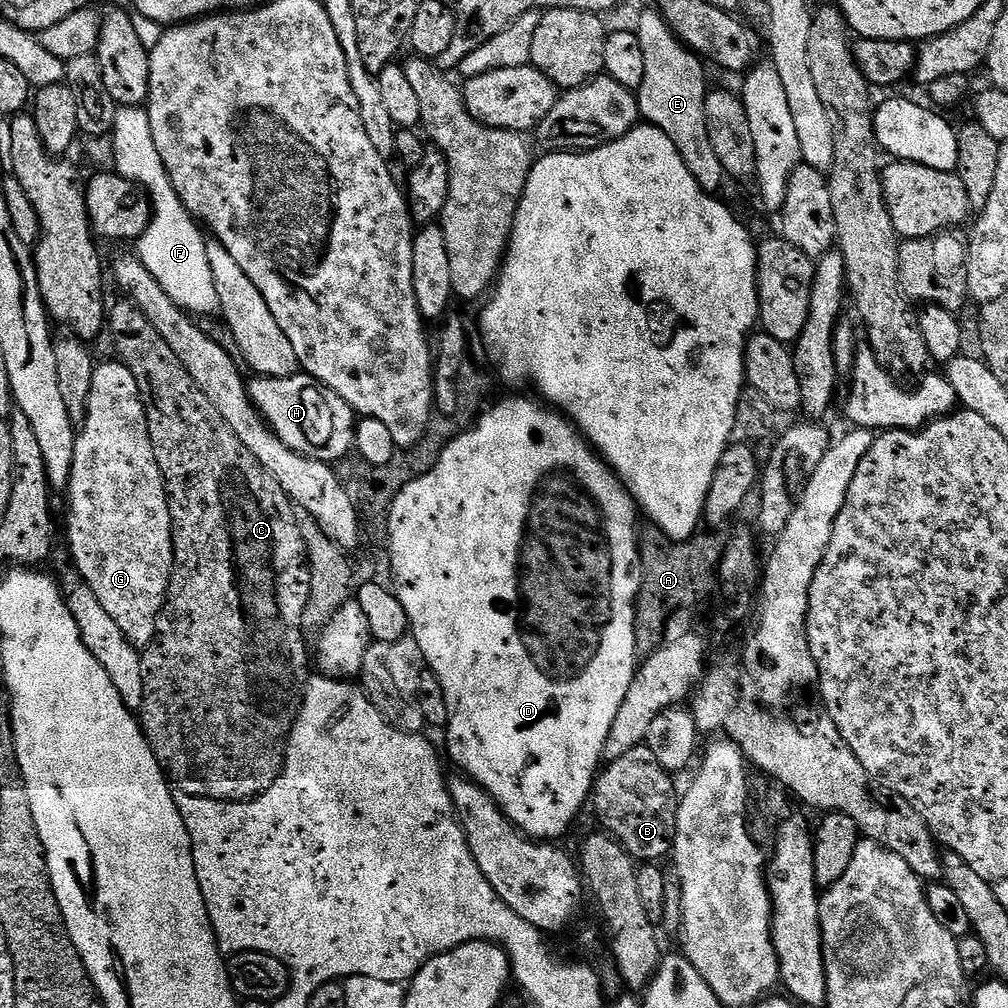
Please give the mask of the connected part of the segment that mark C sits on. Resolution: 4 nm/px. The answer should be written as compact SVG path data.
M120 298L116 305L109 307L106 312L106 328L112 331L112 344L116 347L115 355L124 364L130 374L134 374L134 382L138 382L140 397L146 410L150 442L154 450L154 458L158 462L158 470L162 470L164 489L168 495L170 518L172 519L172 549L174 550L174 566L168 587L168 601L160 612L160 620L156 624L156 639L143 649L142 682L145 683L144 701L138 711L140 727L149 746L154 750L158 762L164 767L165 773L174 781L175 787L186 796L205 796L211 800L231 800L239 802L251 800L253 796L261 796L280 777L284 768L284 752L288 749L288 736L292 733L292 724L298 718L300 707L304 701L304 688L308 685L308 648L304 645L306 633L304 630L304 611L310 598L312 585L312 569L308 567L306 551L306 532L300 529L296 521L297 509L288 495L278 486L274 474L242 446L238 434L226 426L226 418L214 410L214 402L198 390L194 378L178 362L174 350L166 346L166 341L158 330L138 310L138 306L127 298Z

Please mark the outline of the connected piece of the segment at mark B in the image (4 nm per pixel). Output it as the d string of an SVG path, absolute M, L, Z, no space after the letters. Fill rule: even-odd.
M647 743L639 744L637 748L631 748L626 750L626 754L622 754L622 758L611 761L607 765L608 769L600 776L600 781L593 783L593 792L590 797L592 807L594 806L594 812L599 822L605 827L603 828L607 833L613 837L623 846L624 849L632 856L632 858L638 862L658 862L660 858L668 856L672 850L672 844L676 839L676 826L677 826L677 806L679 804L678 788L672 785L673 777L661 766L658 762L658 758L654 758L654 750L650 750Z

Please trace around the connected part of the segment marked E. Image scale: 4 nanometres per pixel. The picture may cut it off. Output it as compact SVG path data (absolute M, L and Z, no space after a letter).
M659 10L642 13L634 31L645 60L645 77L638 89L641 117L652 127L662 130L662 134L678 146L686 170L694 174L694 182L698 182L704 192L719 193L726 177L722 162L718 162L718 154L714 154L714 146L710 146L710 134L706 130L704 99L708 97L710 85L704 81L705 61L673 34Z

